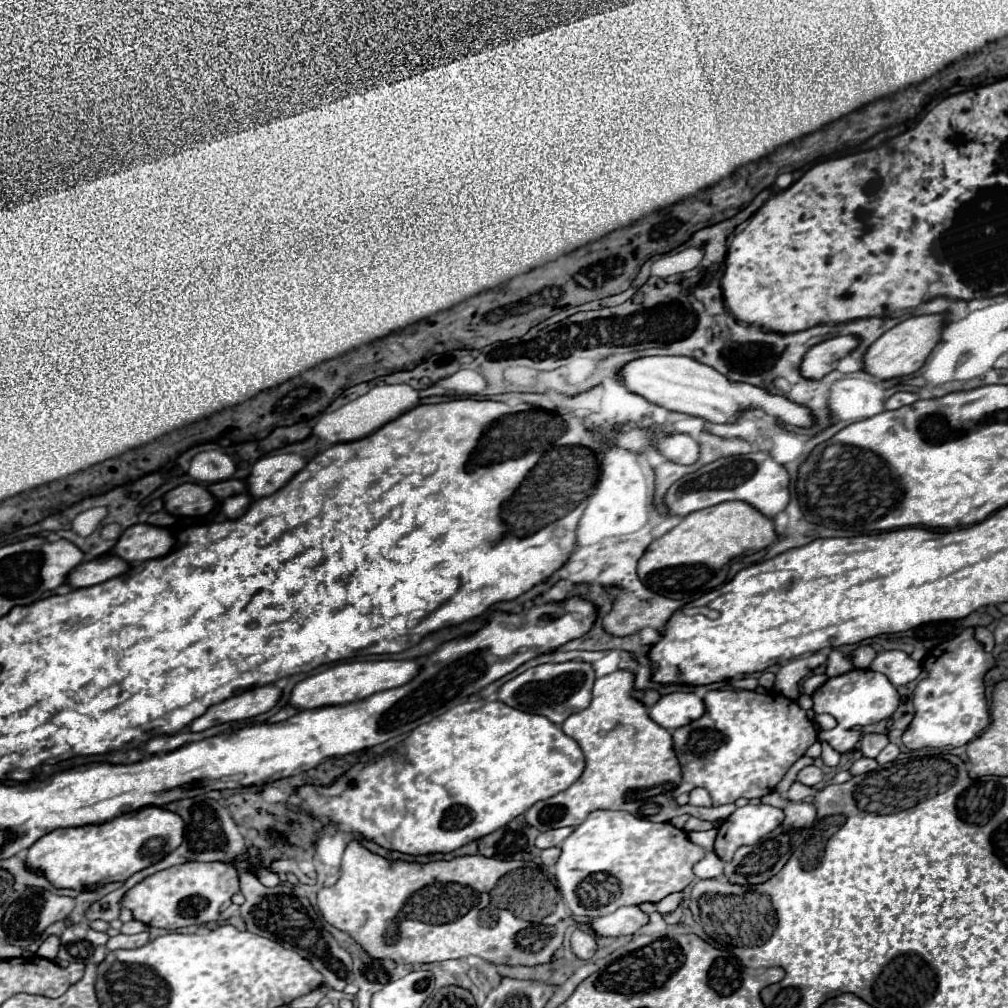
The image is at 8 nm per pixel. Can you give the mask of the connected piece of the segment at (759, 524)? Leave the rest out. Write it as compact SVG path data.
M723 502L687 514L675 528L653 540L637 564L637 576L655 594L673 600L693 600L727 580L731 560L755 554L775 540L777 532L771 518L745 502Z

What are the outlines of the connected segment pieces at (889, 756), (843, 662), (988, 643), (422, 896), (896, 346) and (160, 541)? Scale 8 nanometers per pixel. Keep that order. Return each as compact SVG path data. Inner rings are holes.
M889 742L889 744L881 750L881 754L877 756L877 762L879 762L879 764L887 764L887 762L893 762L897 756L899 756L899 746Z
M831 650L827 656L827 676L839 676L853 670L851 662L845 658L841 650Z
M981 626L975 628L975 638L985 644L987 652L991 652L995 648L995 638L993 638L993 632L989 628L981 628Z
M351 840L345 848L343 862L341 862L341 876L339 880L329 886L319 890L317 894L317 906L323 914L323 918L333 924L335 928L347 932L351 938L355 938L373 958L389 958L395 962L443 962L451 958L463 958L463 956L481 956L489 962L495 964L507 964L515 952L515 966L535 966L549 962L553 952L563 944L563 936L569 924L573 924L571 914L567 906L563 904L557 886L551 882L551 878L545 874L543 866L535 866L533 862L509 862L509 860L499 860L499 858L485 858L485 856L457 856L453 860L437 860L429 864L415 864L415 862L405 862L405 860L387 860L383 856L377 856L369 852L359 840ZM497 886L497 902L491 902L489 892Z
M945 314L913 316L913 318L899 322L897 326L887 330L875 344L871 344L871 348L865 354L865 372L869 372L881 380L901 378L901 376L917 372L923 366L923 362L927 360L929 352L941 340L943 328L945 328Z
M151 524L129 526L113 546L113 554L125 562L145 562L165 556L175 544L173 534L167 528Z

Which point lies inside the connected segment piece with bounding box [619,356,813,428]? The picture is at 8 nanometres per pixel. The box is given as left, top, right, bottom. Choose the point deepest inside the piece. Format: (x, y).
(678, 383)

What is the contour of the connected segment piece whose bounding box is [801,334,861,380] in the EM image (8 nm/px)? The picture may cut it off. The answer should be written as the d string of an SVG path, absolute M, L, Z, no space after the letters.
M837 336L837 338L831 338L831 340L825 340L825 342L819 342L817 346L813 346L805 358L803 358L803 364L801 364L801 374L805 378L813 378L813 380L819 380L823 378L825 374L829 374L831 370L837 368L837 362L851 354L857 346L859 346L859 338L857 336Z

